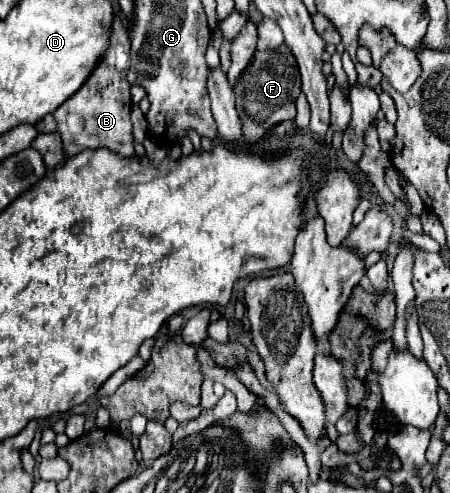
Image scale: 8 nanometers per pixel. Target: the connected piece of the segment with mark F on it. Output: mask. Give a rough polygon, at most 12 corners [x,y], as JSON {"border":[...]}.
{"border":[[289,48],[257,50],[235,86],[249,144],[295,118]]}

